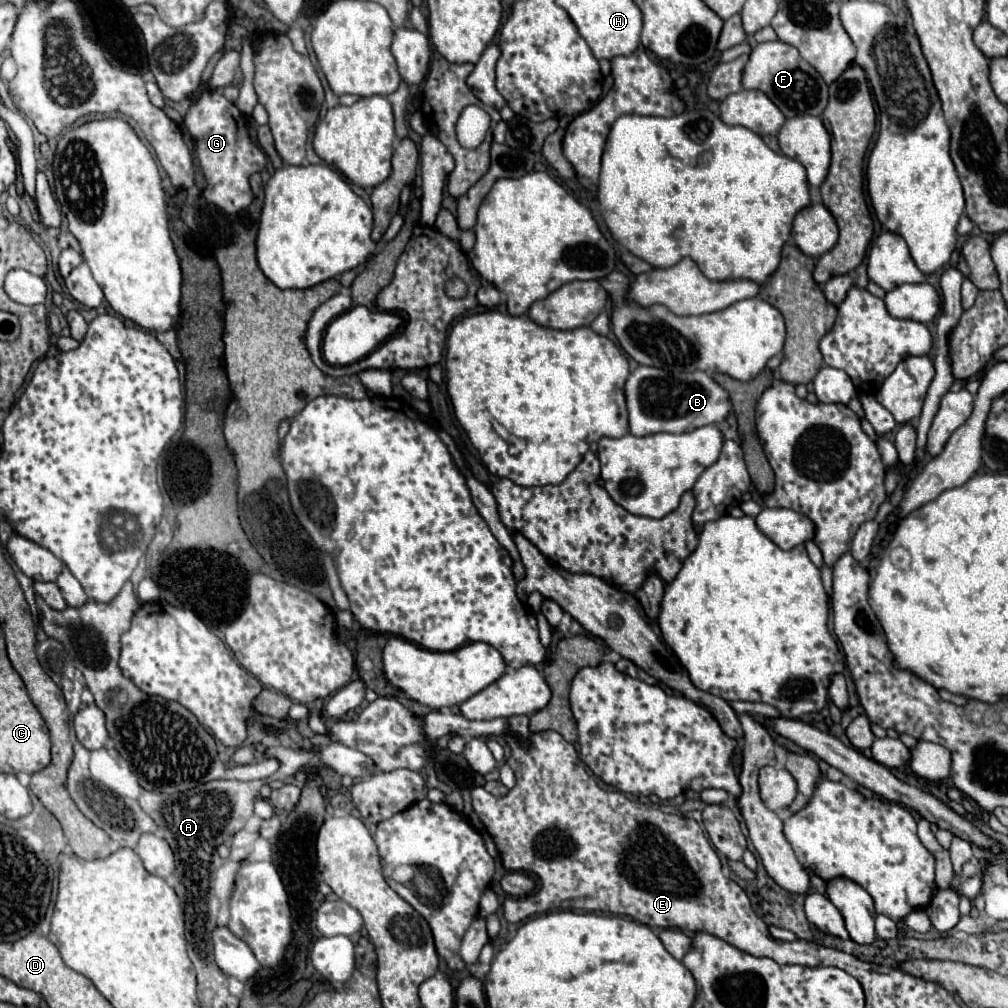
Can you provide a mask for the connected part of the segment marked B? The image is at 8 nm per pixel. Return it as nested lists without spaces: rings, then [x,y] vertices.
[[[638,366],[628,376],[624,394],[632,436],[648,436],[656,432],[690,432],[700,426],[722,422],[732,408],[728,392],[706,372],[682,372],[674,376],[662,368]]]

